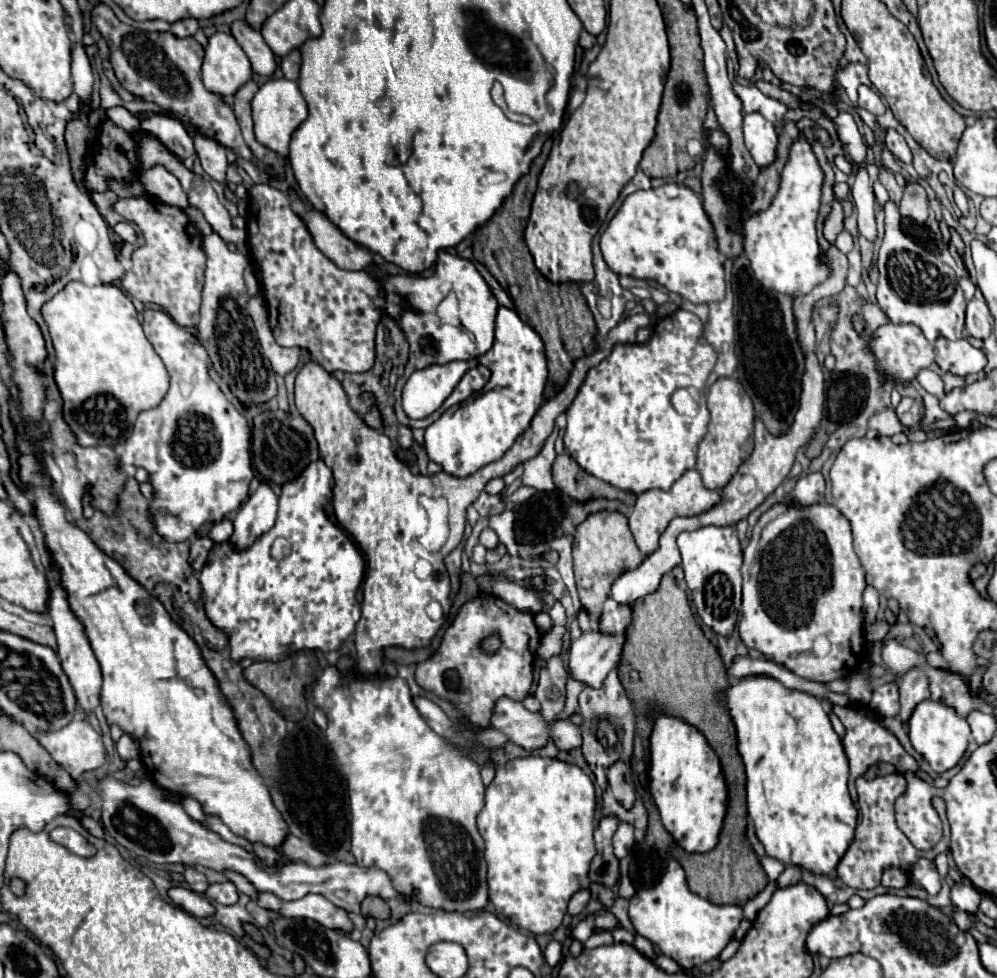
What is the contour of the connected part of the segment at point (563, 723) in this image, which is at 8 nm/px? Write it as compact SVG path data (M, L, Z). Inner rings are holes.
M555 720L549 726L549 734L559 750L571 750L581 746L581 730L571 720Z

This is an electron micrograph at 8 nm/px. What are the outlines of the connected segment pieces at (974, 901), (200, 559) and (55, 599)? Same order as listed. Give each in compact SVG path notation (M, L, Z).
M959 882L951 888L951 900L959 910L967 914L975 914L981 902L981 894L969 882Z
M201 536L197 538L193 544L191 544L191 556L189 556L189 562L193 564L195 570L201 570L203 564L205 564L205 558L207 558L207 552L211 550L213 546L213 540L209 536Z
M57 586L55 590L51 590L51 598L49 598L49 618L53 622L53 630L57 634L57 642L59 642L59 658L61 658L61 666L73 686L73 692L77 696L77 704L81 706L81 710L91 712L99 706L99 696L101 696L101 684L103 684L103 674L101 674L101 666L89 646L89 640L83 632L81 622L77 620L77 616L71 612L69 604L67 604L67 596L65 590L61 586Z

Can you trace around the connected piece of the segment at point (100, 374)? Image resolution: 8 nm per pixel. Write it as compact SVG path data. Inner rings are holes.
M69 282L43 306L43 318L55 346L55 382L63 396L63 414L73 428L77 442L81 446L115 446L125 442L137 414L155 408L169 390L167 368L147 340L133 302L115 284L85 286L83 282Z

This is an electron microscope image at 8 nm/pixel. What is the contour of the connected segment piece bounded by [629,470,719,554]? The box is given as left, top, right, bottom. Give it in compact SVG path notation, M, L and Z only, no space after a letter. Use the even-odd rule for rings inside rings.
M687 470L669 490L647 490L637 496L637 502L633 506L633 512L629 516L629 528L633 532L633 538L643 554L651 554L657 550L657 542L661 532L667 528L667 524L675 516L695 516L705 510L709 510L713 504L717 504L719 492L709 490L703 486L701 476L697 470Z

